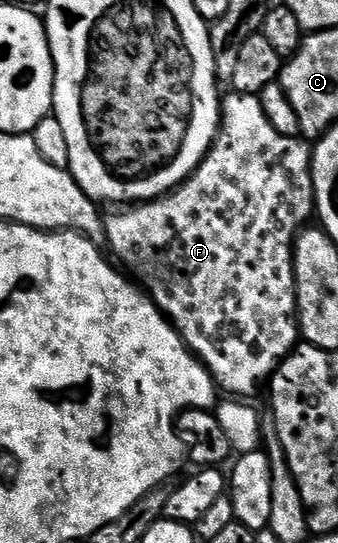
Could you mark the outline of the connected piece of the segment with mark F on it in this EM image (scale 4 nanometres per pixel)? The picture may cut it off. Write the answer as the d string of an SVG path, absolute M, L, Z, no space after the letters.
M227 92L221 98L222 124L218 126L218 137L213 147L206 152L206 158L196 167L196 171L187 180L183 181L177 189L165 193L163 197L156 197L152 201L139 201L127 204L125 207L115 208L114 213L106 213L106 245L109 252L118 256L117 264L156 303L156 307L168 320L174 324L174 330L184 339L184 343L213 379L215 386L222 389L223 394L233 395L238 399L250 399L250 396L258 388L265 386L270 378L278 370L278 364L289 357L295 345L300 341L298 328L298 300L296 299L296 275L294 274L294 242L299 233L307 228L309 217L313 218L316 213L314 203L314 176L310 170L312 149L301 136L289 137L280 135L272 123L268 123L268 115L264 115L261 96L253 93Z

